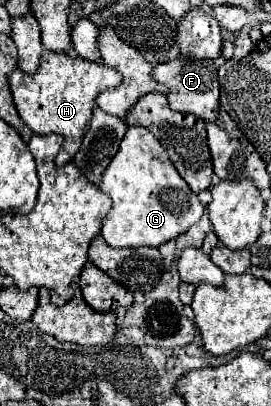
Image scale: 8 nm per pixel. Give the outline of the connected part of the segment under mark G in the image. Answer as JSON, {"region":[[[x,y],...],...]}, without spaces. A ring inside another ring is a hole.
{"region":[[[127,127],[127,133],[117,153],[109,161],[107,169],[103,171],[99,189],[113,199],[113,207],[109,209],[101,227],[101,235],[111,247],[143,247],[143,245],[159,247],[179,237],[181,233],[185,233],[191,225],[195,225],[201,219],[205,209],[197,199],[197,195],[189,189],[189,185],[177,173],[177,169],[165,155],[165,149],[159,145],[159,141],[147,129],[141,129],[141,127]]]}

